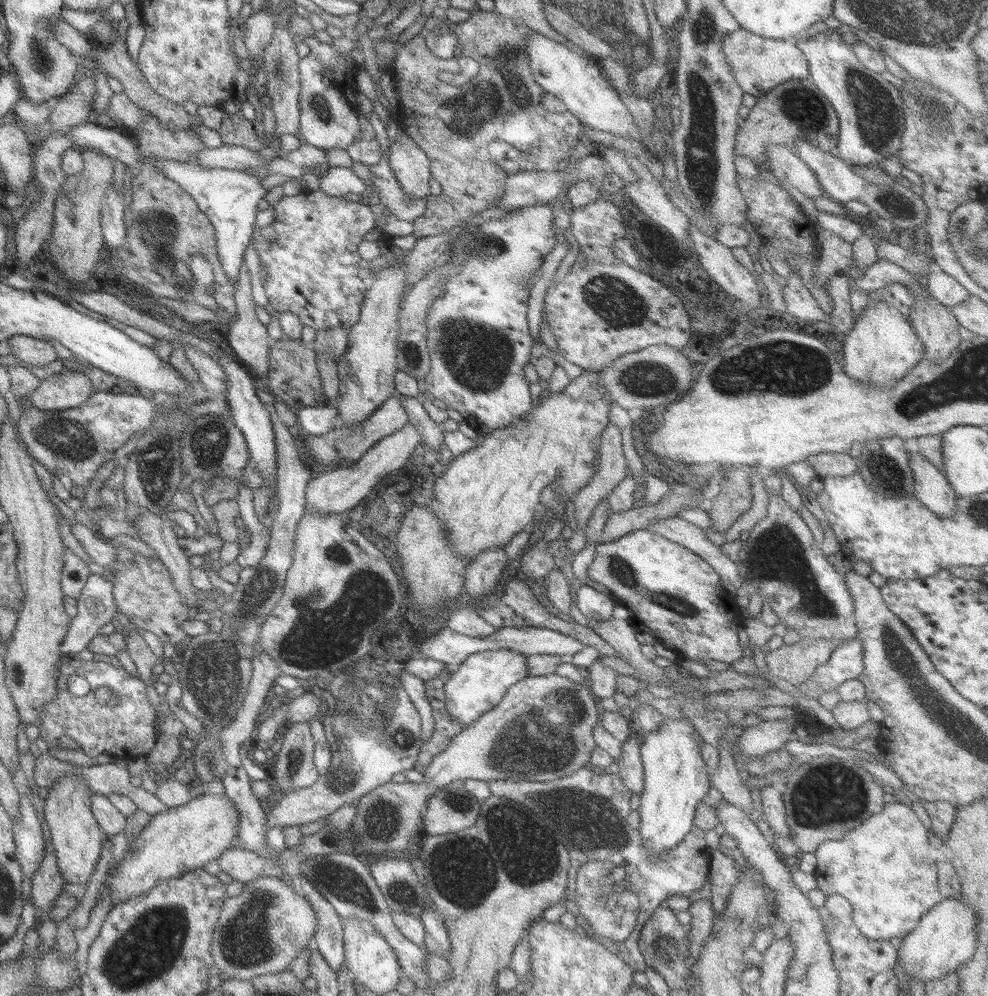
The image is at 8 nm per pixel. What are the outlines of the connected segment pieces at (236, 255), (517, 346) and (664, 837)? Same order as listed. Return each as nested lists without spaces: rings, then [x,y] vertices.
[[[152,158],[152,163],[167,178],[179,185],[199,207],[214,228],[216,238],[217,259],[219,266],[225,272],[231,286],[237,282],[237,274],[243,262],[245,247],[254,232],[254,218],[257,212],[257,202],[264,198],[268,189],[260,183],[260,179],[248,175],[240,170],[222,168],[207,168],[191,161],[190,163],[175,162],[174,160],[160,160]]]
[[[545,203],[542,205],[524,206],[523,208],[513,209],[505,213],[501,218],[491,219],[487,222],[477,220],[476,223],[469,225],[460,233],[457,233],[450,240],[449,260],[461,261],[461,268],[459,272],[455,272],[453,276],[449,276],[443,284],[441,284],[441,294],[429,304],[429,310],[425,315],[425,341],[428,359],[430,360],[430,367],[426,377],[421,381],[422,388],[427,390],[432,399],[441,401],[447,409],[457,411],[463,421],[465,421],[479,436],[485,436],[492,430],[498,428],[507,428],[513,421],[527,415],[534,406],[534,398],[530,395],[527,387],[527,381],[523,377],[523,366],[529,361],[529,353],[533,345],[533,339],[530,337],[527,327],[526,312],[527,301],[529,299],[529,292],[525,288],[525,282],[531,279],[531,275],[541,267],[543,258],[551,252],[551,249],[557,240],[555,233],[553,233],[553,213],[551,210],[552,203]]]
[[[664,720],[664,723],[653,733],[645,734],[640,747],[635,737],[629,734],[627,741],[621,743],[621,755],[617,760],[618,778],[629,791],[629,795],[641,794],[641,804],[636,810],[639,813],[639,831],[643,848],[648,854],[664,854],[682,841],[691,829],[695,808],[703,802],[709,789],[708,772],[697,746],[699,736],[684,720]]]

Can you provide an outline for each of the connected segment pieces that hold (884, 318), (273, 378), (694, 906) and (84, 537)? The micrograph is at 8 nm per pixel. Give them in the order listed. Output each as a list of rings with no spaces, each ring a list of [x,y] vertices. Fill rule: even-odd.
[[[885,303],[866,306],[849,332],[842,335],[842,371],[865,386],[887,386],[905,376],[922,359],[923,347],[908,320]]]
[[[283,338],[283,340],[270,341],[264,389],[273,397],[273,400],[285,404],[287,409],[295,414],[304,407],[323,408],[332,404],[321,394],[315,353],[305,348],[299,340]]]
[[[708,895],[702,899],[691,899],[687,908],[691,916],[688,934],[688,951],[691,958],[697,956],[715,923],[715,912]]]
[[[72,523],[71,530],[73,536],[77,539],[77,543],[90,560],[104,569],[112,566],[116,559],[112,544],[97,538],[90,528],[80,525],[80,523]]]

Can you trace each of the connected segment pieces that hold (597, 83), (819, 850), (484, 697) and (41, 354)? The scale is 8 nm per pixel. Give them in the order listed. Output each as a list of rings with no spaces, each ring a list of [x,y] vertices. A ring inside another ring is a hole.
[[[532,32],[526,38],[525,50],[531,78],[547,95],[558,98],[583,128],[640,141],[640,130],[634,123],[634,118],[608,80],[596,73],[593,59],[581,57],[564,44],[553,42],[550,38],[536,32]]]
[[[895,801],[894,804],[883,804],[881,812],[871,815],[871,817],[863,820],[859,826],[855,829],[847,831],[840,839],[832,841],[823,841],[818,847],[812,852],[816,858],[816,869],[812,871],[813,878],[816,881],[817,890],[821,891],[824,896],[831,894],[838,894],[845,898],[851,906],[851,916],[854,925],[858,928],[858,931],[869,940],[887,940],[887,941],[899,941],[908,932],[911,932],[915,925],[919,922],[922,914],[927,912],[933,905],[937,904],[942,900],[941,894],[938,892],[937,880],[936,880],[936,866],[930,858],[929,850],[931,846],[927,841],[929,833],[922,823],[918,820],[917,816],[912,812],[911,808],[899,804]]]
[[[506,648],[470,654],[454,671],[449,672],[443,683],[445,710],[462,727],[467,726],[495,706],[511,685],[527,676],[553,673],[557,663],[560,663],[559,656],[541,654],[523,658],[518,652]]]
[[[13,335],[7,340],[10,354],[24,366],[45,366],[55,361],[55,351],[49,342],[24,335]]]

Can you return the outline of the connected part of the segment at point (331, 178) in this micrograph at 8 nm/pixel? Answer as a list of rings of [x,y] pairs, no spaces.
[[[329,167],[326,173],[318,177],[318,190],[327,196],[341,197],[344,194],[360,194],[365,189],[365,184],[354,175],[349,168]]]

